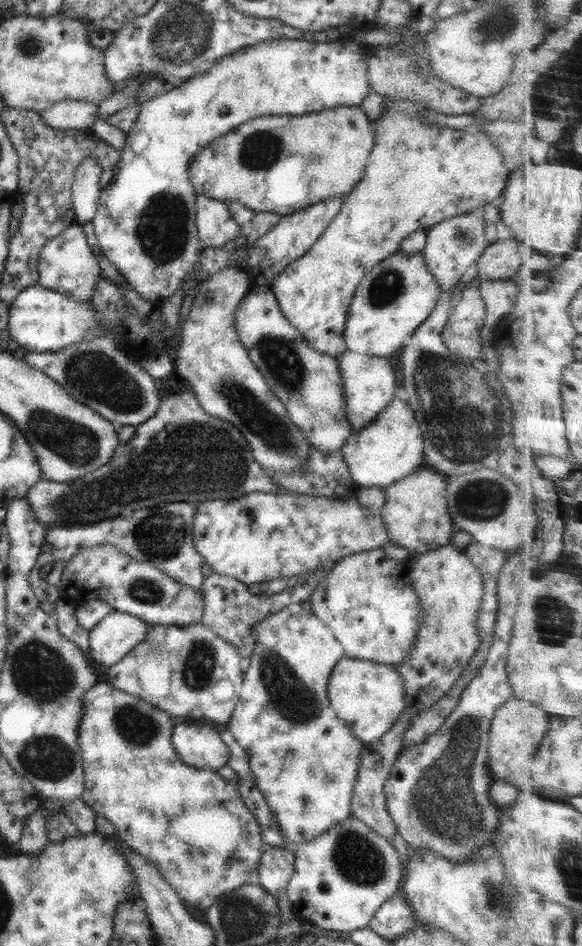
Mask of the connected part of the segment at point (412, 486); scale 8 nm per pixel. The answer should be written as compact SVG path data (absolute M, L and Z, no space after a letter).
M419 468L383 488L386 502L380 518L392 544L420 555L452 542L455 527L448 513L447 483L448 479L433 468Z

